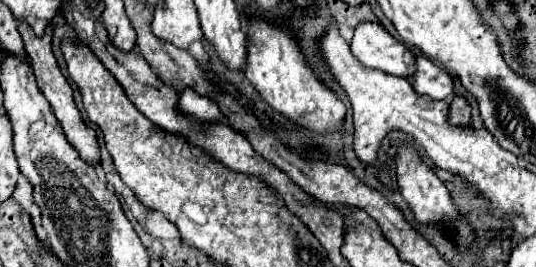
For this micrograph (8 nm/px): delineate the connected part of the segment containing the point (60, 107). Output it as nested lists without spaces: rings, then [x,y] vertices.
[[[21,23],[19,29],[21,29],[21,37],[23,37],[23,43],[25,43],[27,55],[31,57],[31,67],[33,67],[33,71],[35,71],[37,85],[39,85],[41,93],[45,95],[45,99],[49,101],[55,117],[59,119],[59,123],[61,123],[61,127],[63,127],[63,131],[65,131],[65,135],[67,135],[67,141],[75,147],[75,151],[79,153],[79,157],[81,157],[87,165],[91,165],[91,167],[99,165],[101,155],[99,155],[97,135],[95,135],[95,131],[83,121],[79,109],[77,109],[77,105],[75,105],[73,89],[71,89],[69,81],[63,77],[63,73],[61,73],[61,69],[59,69],[59,65],[57,65],[57,59],[55,59],[55,55],[53,55],[49,33],[45,33],[45,37],[37,37],[37,35],[33,33],[33,29],[29,29],[25,23]]]

